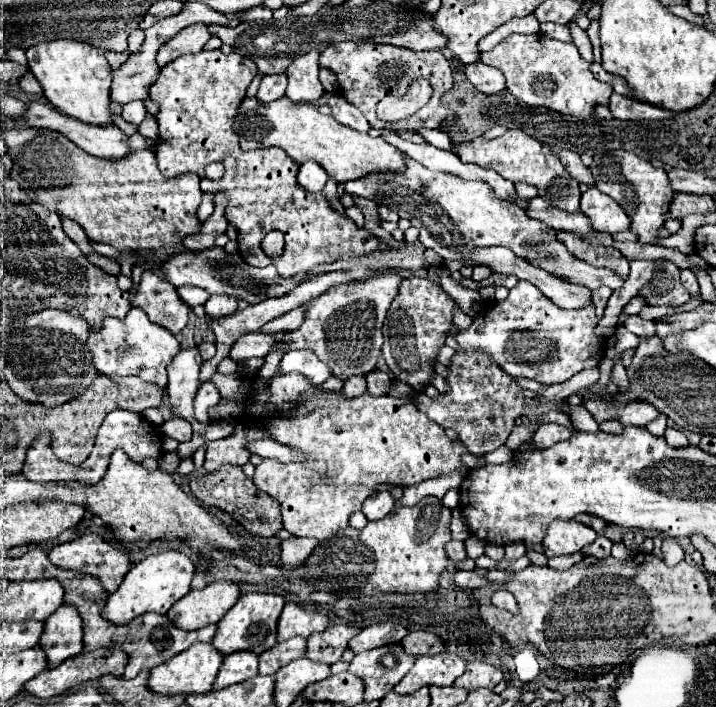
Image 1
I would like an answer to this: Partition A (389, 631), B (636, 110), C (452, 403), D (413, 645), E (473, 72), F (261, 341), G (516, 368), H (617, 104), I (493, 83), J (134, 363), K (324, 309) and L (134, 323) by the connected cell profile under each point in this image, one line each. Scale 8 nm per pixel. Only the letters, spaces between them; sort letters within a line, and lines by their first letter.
A
B H
C
D
E I
F
G
J L
K

